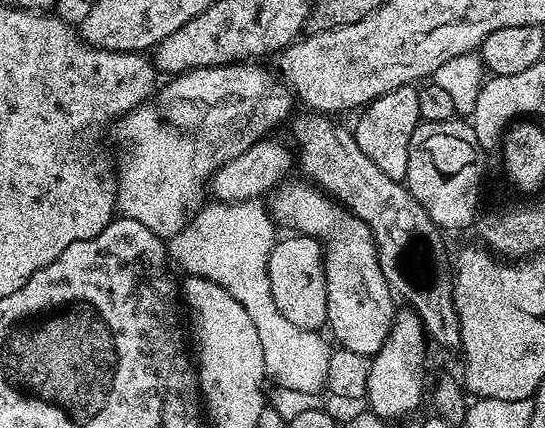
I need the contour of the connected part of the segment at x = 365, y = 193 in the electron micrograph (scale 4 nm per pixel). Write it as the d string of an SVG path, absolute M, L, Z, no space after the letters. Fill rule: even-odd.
M310 110L304 111L304 116L296 115L294 147L297 149L297 168L304 172L306 179L322 190L326 195L336 199L348 212L353 213L369 230L375 239L375 249L379 251L381 270L389 282L392 293L396 297L408 300L410 311L416 312L421 318L423 329L427 331L428 337L435 340L443 348L463 347L463 331L455 305L455 285L449 264L443 261L443 236L444 233L425 214L421 202L413 198L413 194L407 188L406 183L389 178L374 164L368 156L357 146L355 133L350 127L342 128L338 119L327 114L320 114Z

